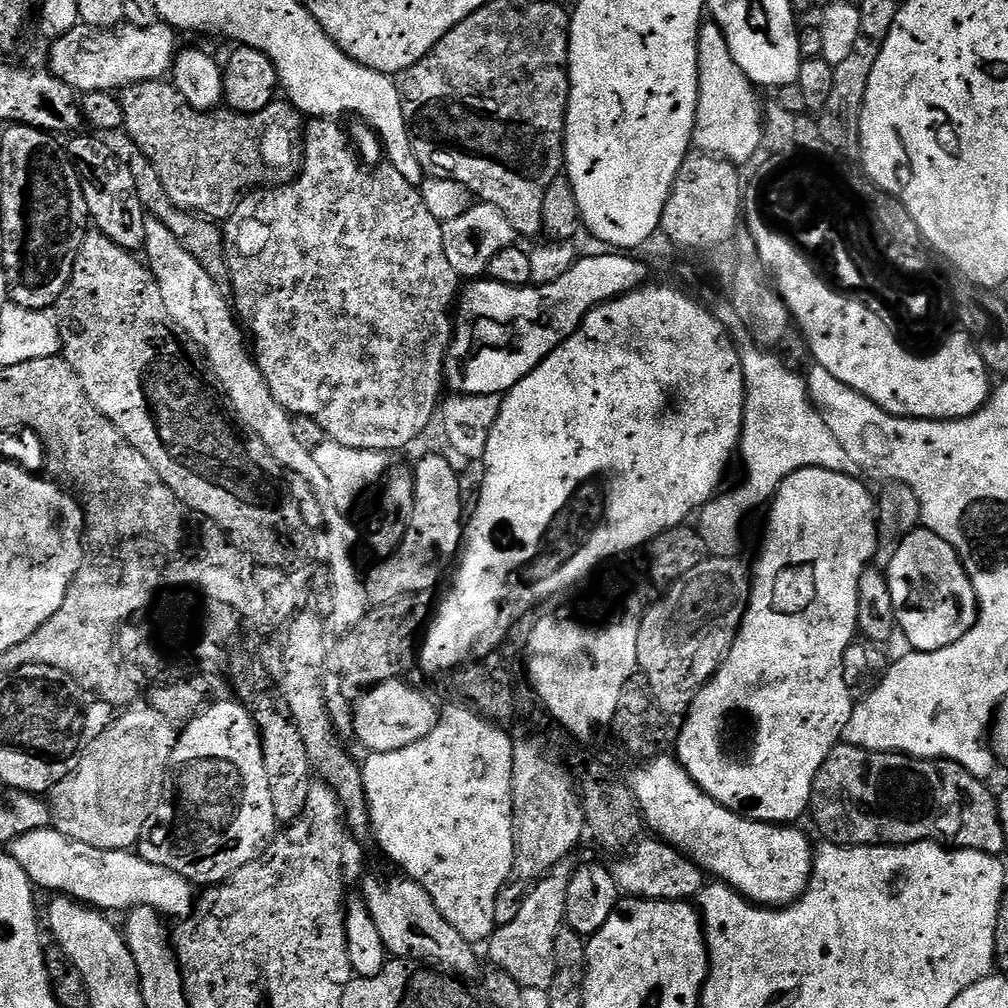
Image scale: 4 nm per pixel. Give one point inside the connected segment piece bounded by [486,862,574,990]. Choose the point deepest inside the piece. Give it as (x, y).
(524, 948)

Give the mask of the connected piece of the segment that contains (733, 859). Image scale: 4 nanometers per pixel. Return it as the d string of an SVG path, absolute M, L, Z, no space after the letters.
M665 754L656 757L639 765L640 768L633 774L630 779L630 787L636 796L636 803L640 805L640 815L643 823L653 828L655 835L663 840L665 844L671 844L681 856L686 856L698 865L709 877L715 878L717 881L723 882L730 888L735 888L737 892L746 900L752 901L757 906L787 906L796 903L804 891L808 889L808 879L812 877L812 862L814 859L814 844L808 841L808 836L804 832L799 832L796 826L786 824L763 824L760 820L746 820L739 816L737 812L731 812L730 809L724 808L714 798L710 798L696 785L694 778L690 778L690 774L681 766L679 759L673 758L671 755Z

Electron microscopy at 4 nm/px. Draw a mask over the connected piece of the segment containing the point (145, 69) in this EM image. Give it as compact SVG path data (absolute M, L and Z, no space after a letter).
M128 22L121 27L107 30L77 23L69 32L51 41L52 53L48 56L47 67L80 94L115 93L116 88L128 90L135 84L167 77L178 51L178 32L169 24L155 23L139 28Z

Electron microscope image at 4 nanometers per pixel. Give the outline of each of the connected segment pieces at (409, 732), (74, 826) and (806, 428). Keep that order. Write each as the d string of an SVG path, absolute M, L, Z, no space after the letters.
M397 678L373 684L355 701L351 731L356 732L357 738L368 747L369 753L402 750L424 738L436 724L438 708L418 689L411 688L404 682Z
M150 706L144 708L129 707L127 710L115 717L109 724L106 731L98 738L94 738L94 742L90 742L90 746L85 750L75 768L65 771L62 782L52 784L52 800L50 799L50 824L62 834L66 834L66 838L74 838L74 842L86 842L86 846L98 846L102 850L132 850L140 843L140 835L142 834L142 826L146 826L146 818L150 818L150 814L154 810L154 806L158 806L158 802L164 793L164 781L168 778L168 763L174 754L174 746L178 735L177 725L171 724L167 716L158 714L158 710L154 710Z
M747 330L735 333L734 339L740 350L740 361L744 371L744 425L740 431L740 446L738 460L742 462L742 474L737 478L734 486L726 492L721 491L716 497L708 501L700 510L702 526L700 536L707 544L709 553L713 557L735 559L741 555L742 530L744 522L751 512L763 499L771 501L776 495L781 480L791 472L800 468L831 468L844 470L849 467L846 450L838 446L838 442L830 434L824 419L812 405L808 396L808 386L803 375L793 370L775 351L769 350L763 344L757 344L756 339Z

